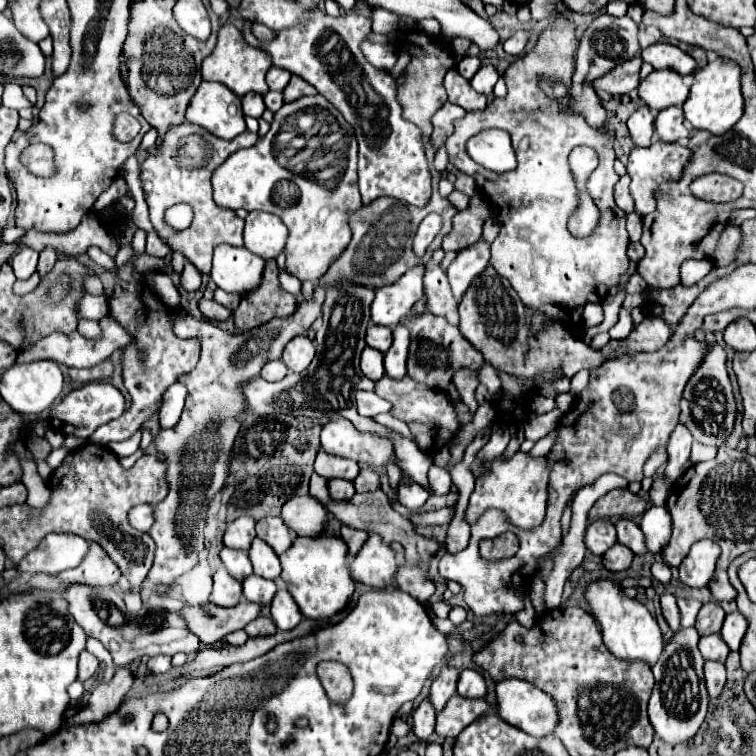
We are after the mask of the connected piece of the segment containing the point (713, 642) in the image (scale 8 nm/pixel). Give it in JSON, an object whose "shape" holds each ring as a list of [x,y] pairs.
{"shape":[[[711,634],[711,636],[701,636],[699,640],[699,650],[705,660],[719,660],[725,662],[729,654],[729,646],[723,642],[721,634]]]}

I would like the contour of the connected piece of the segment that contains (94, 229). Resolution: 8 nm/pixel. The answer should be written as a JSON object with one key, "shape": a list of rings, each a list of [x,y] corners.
{"shape":[[[93,210],[87,212],[87,216],[83,216],[81,224],[71,232],[37,232],[37,230],[29,230],[27,236],[21,238],[21,242],[35,248],[35,250],[39,250],[39,252],[49,244],[61,256],[85,254],[89,246],[99,246],[109,256],[111,256],[111,252],[119,252],[119,244],[113,236],[111,228],[105,228],[103,222],[99,222],[99,218]]]}

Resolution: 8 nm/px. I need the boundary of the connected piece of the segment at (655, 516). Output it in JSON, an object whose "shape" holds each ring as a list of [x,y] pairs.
{"shape":[[[667,506],[647,508],[641,520],[641,530],[647,538],[649,552],[661,552],[671,536],[671,516],[667,512]]]}

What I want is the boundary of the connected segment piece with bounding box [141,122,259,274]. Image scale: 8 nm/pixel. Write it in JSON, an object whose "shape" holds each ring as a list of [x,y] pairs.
{"shape":[[[185,122],[181,126],[173,126],[165,136],[163,150],[151,152],[149,158],[141,166],[141,182],[145,190],[145,200],[149,204],[151,222],[157,222],[155,226],[163,222],[163,212],[173,204],[185,202],[193,208],[195,216],[187,230],[167,232],[167,228],[157,228],[157,232],[161,238],[169,242],[173,250],[183,252],[185,258],[193,262],[197,270],[203,274],[209,274],[211,270],[211,256],[217,244],[227,242],[231,246],[243,246],[243,220],[233,210],[223,210],[213,202],[211,182],[209,182],[211,174],[227,160],[227,156],[231,156],[233,152],[241,148],[253,146],[257,138],[259,138],[257,134],[245,130],[233,140],[223,140],[223,138],[209,134],[201,126]]]}

